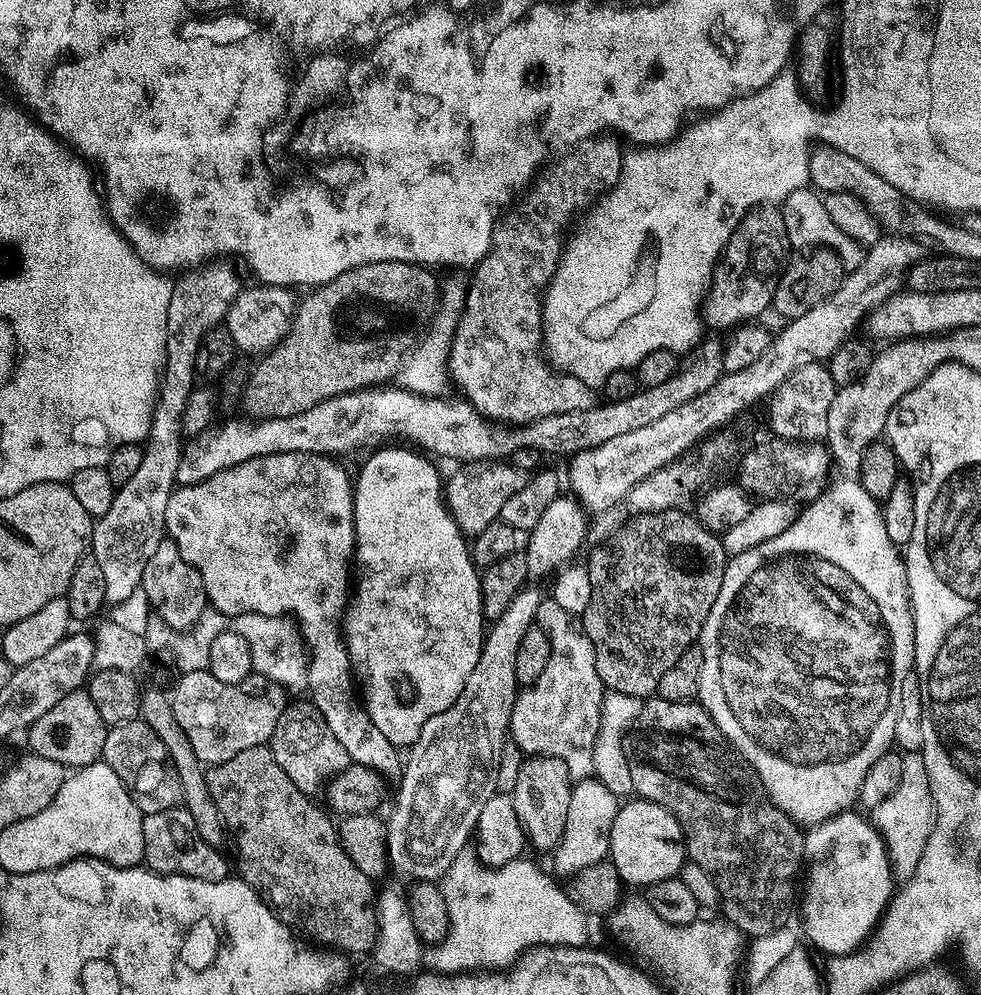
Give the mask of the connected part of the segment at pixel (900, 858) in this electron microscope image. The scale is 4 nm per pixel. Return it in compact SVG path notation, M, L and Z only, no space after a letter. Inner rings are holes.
M904 752L902 762L902 782L886 802L870 809L870 821L877 834L884 840L888 852L889 866L897 881L909 880L918 870L918 861L922 858L922 850L926 850L926 842L930 838L930 830L936 821L936 804L932 801L930 782L926 774L926 762L919 752Z

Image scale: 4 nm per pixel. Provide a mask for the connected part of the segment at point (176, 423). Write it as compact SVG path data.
M208 262L203 266L193 267L185 271L179 281L173 283L170 294L170 310L166 310L166 358L164 371L160 382L160 394L156 397L156 410L152 415L152 425L148 431L148 439L143 445L144 457L138 466L134 478L130 482L119 485L114 502L110 502L110 510L102 514L92 525L92 539L90 541L90 555L96 559L98 566L102 566L102 578L106 581L106 601L115 602L129 597L130 592L140 587L142 574L146 570L146 562L154 550L158 550L160 543L166 538L166 502L170 494L177 487L176 475L182 437L180 434L180 419L182 409L186 406L186 398L190 398L192 389L197 383L196 355L202 338L210 329L217 327L227 314L229 306L240 292L242 281L236 277L232 268L227 268L220 262Z

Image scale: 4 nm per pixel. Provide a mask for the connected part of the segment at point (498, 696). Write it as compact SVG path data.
M531 586L525 587L506 606L506 610L497 620L491 621L484 637L482 654L478 654L478 666L466 678L466 686L462 694L442 714L434 714L428 718L426 726L422 726L422 734L416 743L411 745L406 763L398 778L400 790L396 796L396 806L386 816L388 830L388 853L393 861L409 864L412 872L424 882L439 881L446 874L450 862L458 858L460 852L469 847L478 818L482 814L482 806L491 796L497 795L498 766L502 762L505 744L510 740L512 711L516 705L518 685L514 658L518 658L518 642L522 642L522 634L536 619L536 611L542 599L541 593L535 592Z

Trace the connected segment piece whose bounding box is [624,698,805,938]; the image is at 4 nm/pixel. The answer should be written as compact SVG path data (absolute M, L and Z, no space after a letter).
M645 699L640 705L640 716L634 721L634 727L631 731L627 733L624 748L626 758L629 760L630 776L633 779L635 795L662 806L680 823L680 829L684 832L684 847L687 859L691 863L702 866L702 870L706 870L706 874L710 874L710 878L714 878L714 886L718 886L719 907L724 908L723 919L735 926L741 934L748 938L765 936L774 930L778 930L783 924L789 923L790 917L788 915L794 912L792 903L795 905L798 900L796 875L801 875L802 865L805 863L805 833L802 831L801 825L789 818L781 808L777 808L776 803L768 797L768 791L762 786L758 774L749 766L748 761L729 744L728 739L720 733L720 728L712 721L704 705L699 702L685 702L683 700Z

